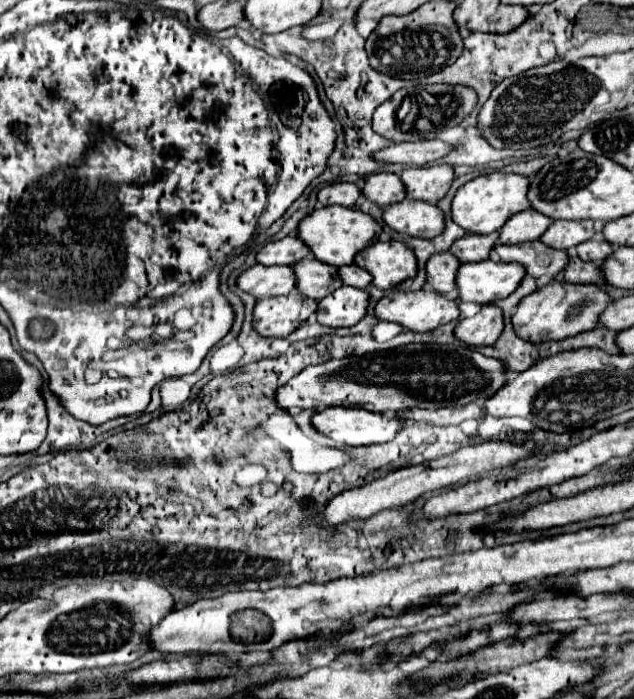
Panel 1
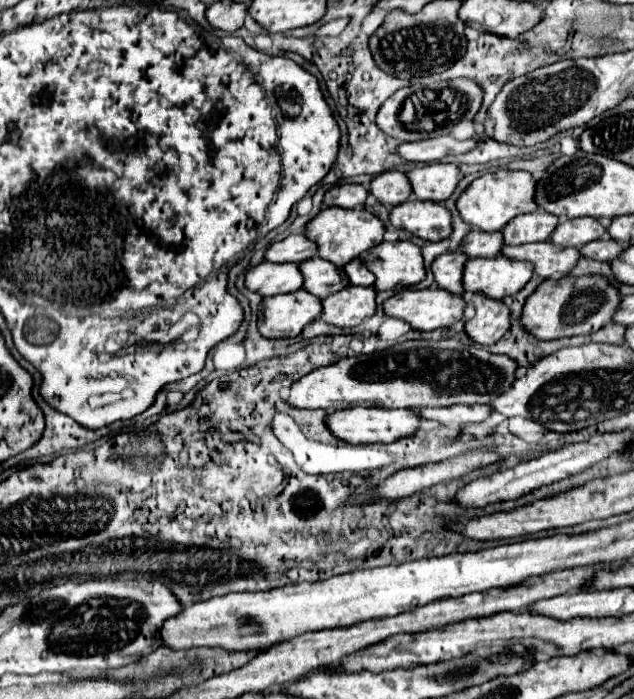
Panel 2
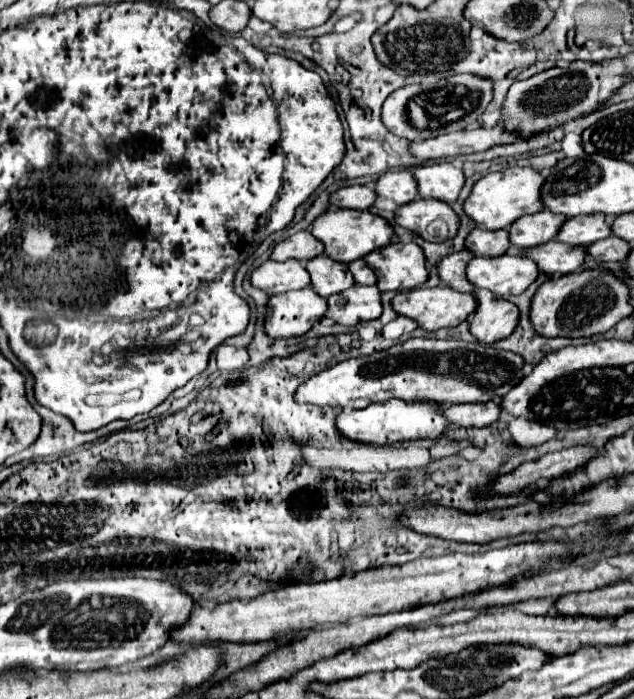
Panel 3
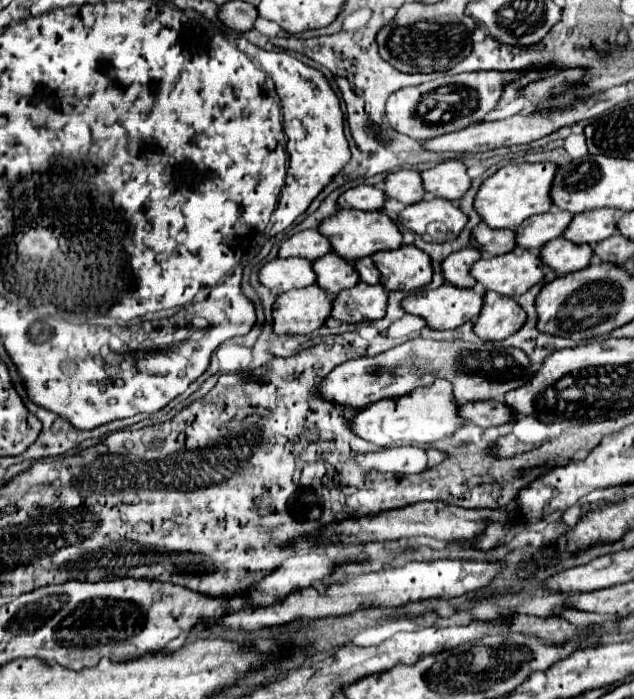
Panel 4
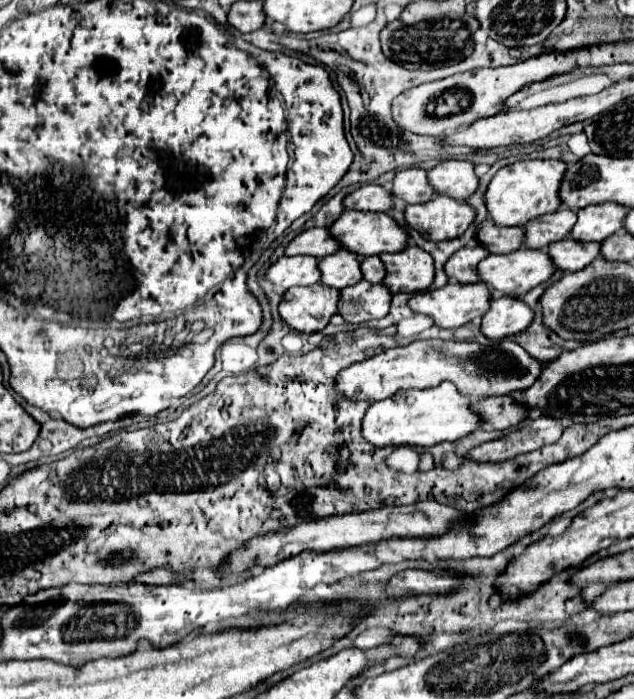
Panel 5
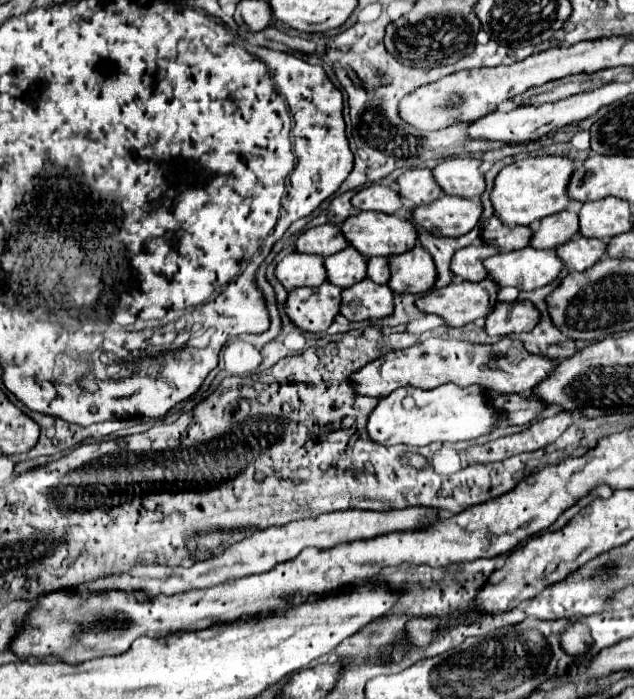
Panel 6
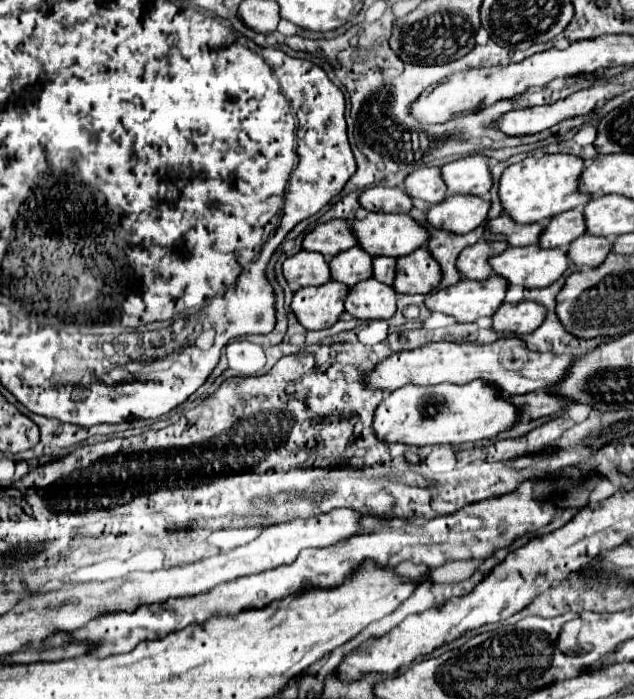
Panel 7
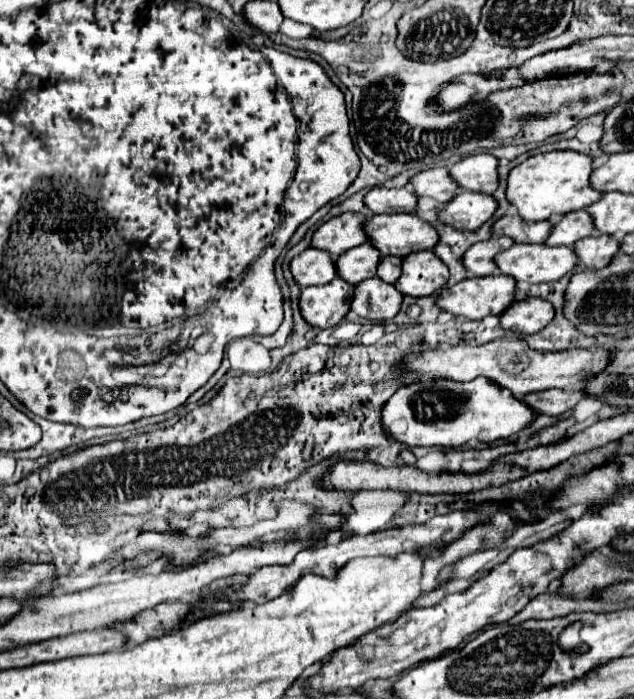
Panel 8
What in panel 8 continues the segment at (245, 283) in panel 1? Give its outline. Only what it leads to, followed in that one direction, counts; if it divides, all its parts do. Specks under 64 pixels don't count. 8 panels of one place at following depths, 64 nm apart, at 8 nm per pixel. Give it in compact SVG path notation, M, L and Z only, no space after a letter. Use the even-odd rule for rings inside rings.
M308 248L300 256L296 256L290 262L290 272L294 280L300 284L300 288L330 284L338 276L336 262L332 260L332 256L318 248Z

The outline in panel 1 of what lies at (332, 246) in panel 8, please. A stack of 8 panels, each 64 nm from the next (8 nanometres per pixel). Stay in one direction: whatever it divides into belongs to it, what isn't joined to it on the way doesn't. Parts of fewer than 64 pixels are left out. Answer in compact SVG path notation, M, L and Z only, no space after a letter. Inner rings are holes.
M286 236L278 242L266 244L258 252L256 260L260 264L266 264L266 266L272 266L272 264L290 264L290 266L294 266L298 260L302 260L310 254L312 254L310 246L302 244L302 240L298 236Z

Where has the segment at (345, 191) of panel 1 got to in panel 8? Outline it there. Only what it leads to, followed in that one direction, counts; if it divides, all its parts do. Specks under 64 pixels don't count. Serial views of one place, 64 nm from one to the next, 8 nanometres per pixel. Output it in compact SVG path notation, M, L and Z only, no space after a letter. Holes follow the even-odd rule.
M412 186L404 188L372 188L364 196L366 208L372 210L372 214L390 214L390 212L414 212L418 204L418 196L412 190Z

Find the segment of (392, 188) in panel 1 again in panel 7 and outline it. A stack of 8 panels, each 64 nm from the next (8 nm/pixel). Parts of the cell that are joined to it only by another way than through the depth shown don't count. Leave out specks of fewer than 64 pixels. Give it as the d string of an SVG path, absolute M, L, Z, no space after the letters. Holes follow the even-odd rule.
M436 166L420 168L420 170L412 172L404 180L404 188L406 188L408 196L422 198L430 204L438 204L438 202L446 200L446 196L448 196L448 186L440 174L440 168L436 168Z

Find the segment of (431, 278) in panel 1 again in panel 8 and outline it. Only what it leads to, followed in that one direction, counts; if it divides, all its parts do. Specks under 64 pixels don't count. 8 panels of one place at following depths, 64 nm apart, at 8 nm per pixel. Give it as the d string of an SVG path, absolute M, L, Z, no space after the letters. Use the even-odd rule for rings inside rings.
M508 236L490 238L486 242L474 244L466 252L466 256L464 256L466 270L470 272L470 276L490 276L490 274L498 274L498 268L494 266L494 256L498 252L510 248L512 244L514 244L514 240L508 238Z

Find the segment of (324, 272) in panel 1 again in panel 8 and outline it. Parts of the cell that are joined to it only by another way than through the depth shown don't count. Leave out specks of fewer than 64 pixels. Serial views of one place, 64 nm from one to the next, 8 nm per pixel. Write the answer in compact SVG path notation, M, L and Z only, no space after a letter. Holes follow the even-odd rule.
M370 242L350 248L336 260L338 276L350 284L360 284L362 280L372 278L376 274L380 258L382 254Z

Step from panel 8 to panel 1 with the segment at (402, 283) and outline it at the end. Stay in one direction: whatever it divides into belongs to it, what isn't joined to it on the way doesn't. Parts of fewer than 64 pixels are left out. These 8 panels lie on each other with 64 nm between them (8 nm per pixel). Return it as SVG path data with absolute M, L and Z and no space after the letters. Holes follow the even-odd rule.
M398 240L374 242L358 252L354 262L374 276L372 284L380 290L392 290L418 274L416 254Z

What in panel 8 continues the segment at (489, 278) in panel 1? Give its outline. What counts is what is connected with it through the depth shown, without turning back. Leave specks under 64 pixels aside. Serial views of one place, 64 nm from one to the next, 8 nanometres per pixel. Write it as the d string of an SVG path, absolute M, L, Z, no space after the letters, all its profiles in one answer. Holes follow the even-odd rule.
M514 244L500 252L494 262L500 272L514 280L528 280L532 284L554 282L568 274L578 264L574 246L552 248L548 244Z

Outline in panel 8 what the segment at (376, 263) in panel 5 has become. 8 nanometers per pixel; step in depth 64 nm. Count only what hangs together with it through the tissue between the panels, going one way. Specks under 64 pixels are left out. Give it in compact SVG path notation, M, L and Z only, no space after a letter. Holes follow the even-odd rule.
M384 256L378 264L378 278L394 284L402 274L402 258L398 256Z

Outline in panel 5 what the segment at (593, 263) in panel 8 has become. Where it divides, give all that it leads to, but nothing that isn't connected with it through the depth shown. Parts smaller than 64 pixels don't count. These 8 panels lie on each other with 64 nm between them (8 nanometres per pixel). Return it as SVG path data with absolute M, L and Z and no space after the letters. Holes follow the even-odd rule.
M572 236L550 244L548 254L552 256L556 268L578 272L592 264L600 256L600 242L580 242Z

